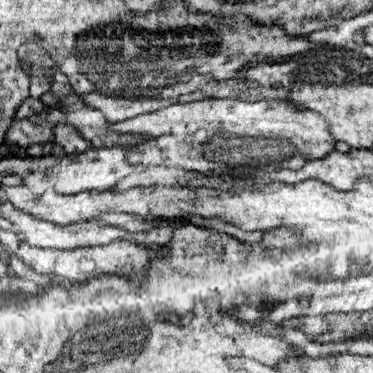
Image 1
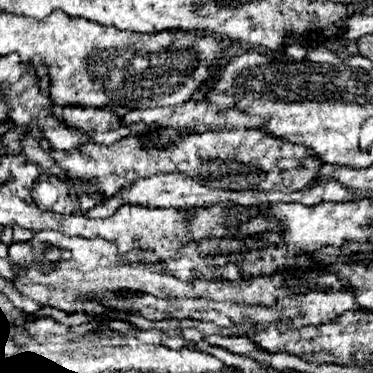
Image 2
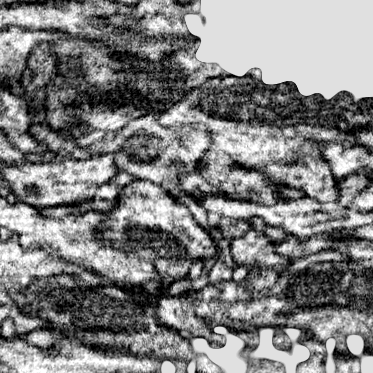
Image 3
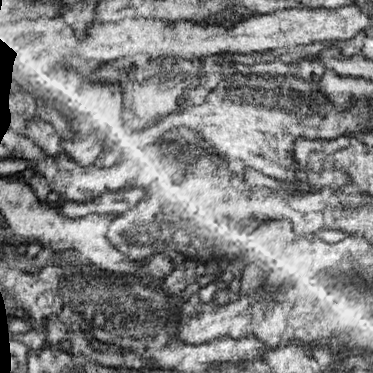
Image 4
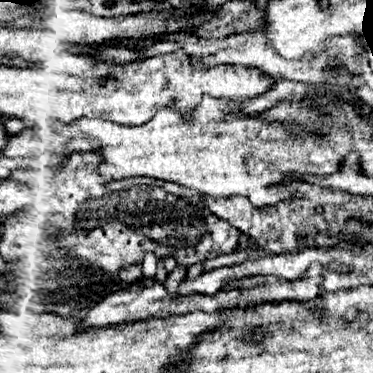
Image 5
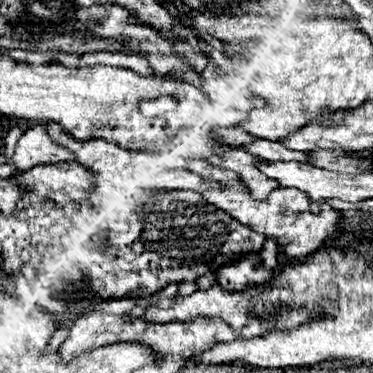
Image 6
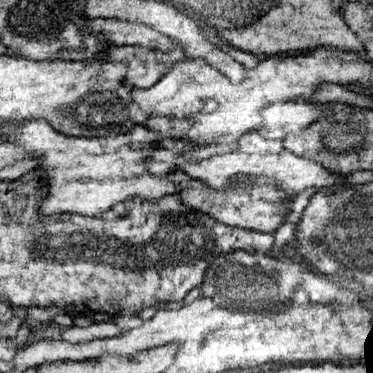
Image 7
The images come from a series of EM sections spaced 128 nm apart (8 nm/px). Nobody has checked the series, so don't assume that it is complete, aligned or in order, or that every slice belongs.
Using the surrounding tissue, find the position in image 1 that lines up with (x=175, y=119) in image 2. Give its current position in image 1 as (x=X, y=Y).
(x=174, y=102)

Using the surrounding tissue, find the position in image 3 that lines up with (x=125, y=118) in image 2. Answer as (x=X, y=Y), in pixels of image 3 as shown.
(x=121, y=124)

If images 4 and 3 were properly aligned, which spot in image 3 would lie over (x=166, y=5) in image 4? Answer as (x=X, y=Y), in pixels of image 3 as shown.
(x=140, y=19)

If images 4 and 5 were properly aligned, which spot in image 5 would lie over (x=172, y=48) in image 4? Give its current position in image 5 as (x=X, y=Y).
(x=116, y=28)

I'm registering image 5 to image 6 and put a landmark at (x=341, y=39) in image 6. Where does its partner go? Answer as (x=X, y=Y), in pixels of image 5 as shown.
(x=307, y=17)

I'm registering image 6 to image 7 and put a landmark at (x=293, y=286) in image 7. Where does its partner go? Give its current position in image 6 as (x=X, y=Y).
(x=296, y=280)

